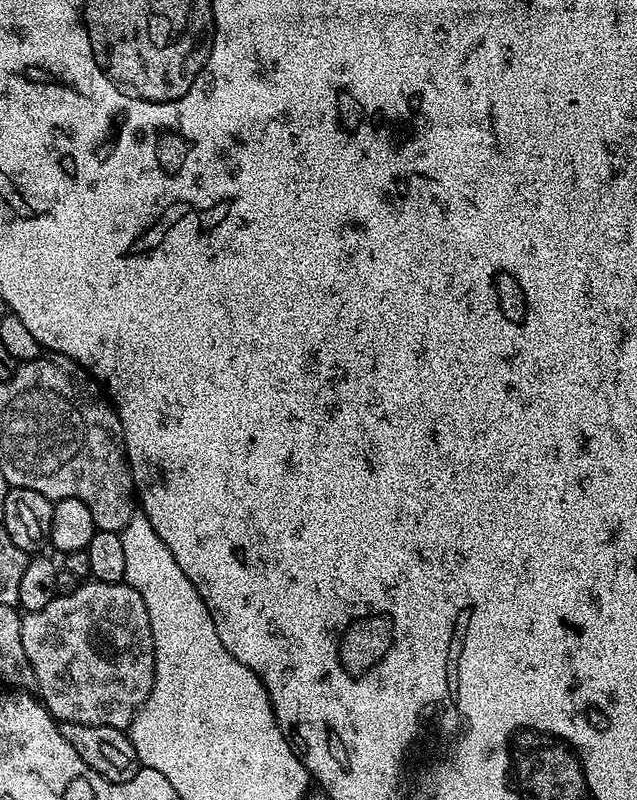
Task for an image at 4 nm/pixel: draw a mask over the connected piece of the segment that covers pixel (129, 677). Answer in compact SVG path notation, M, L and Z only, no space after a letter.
M95 582L81 583L74 594L56 595L50 606L42 606L37 612L24 612L20 618L20 633L22 634L22 650L26 650L26 658L30 658L30 666L34 666L34 678L39 699L50 715L60 722L78 722L86 726L110 726L111 728L127 729L136 717L137 710L146 702L154 682L154 642L150 618L146 614L146 606L142 598L128 584L98 584Z

